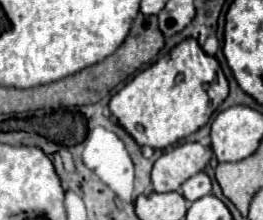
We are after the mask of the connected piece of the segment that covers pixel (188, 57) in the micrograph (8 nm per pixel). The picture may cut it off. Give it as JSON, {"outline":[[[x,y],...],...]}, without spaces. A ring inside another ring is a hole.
{"outline":[[[187,38],[167,56],[129,80],[109,102],[111,114],[135,138],[139,146],[163,150],[177,140],[197,132],[227,98],[229,84],[219,62],[207,56],[197,40]]]}

